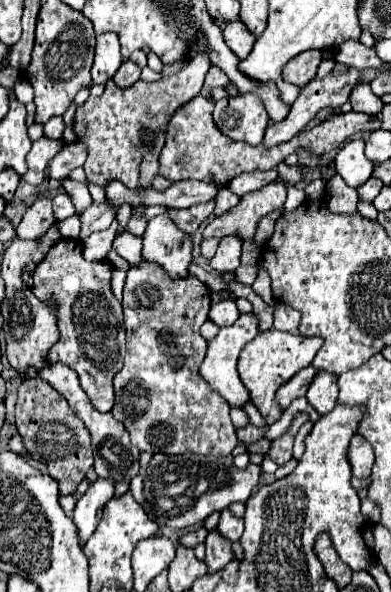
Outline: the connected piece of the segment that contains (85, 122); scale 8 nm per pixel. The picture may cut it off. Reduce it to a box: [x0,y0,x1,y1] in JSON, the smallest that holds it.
[74,54,210,188]

